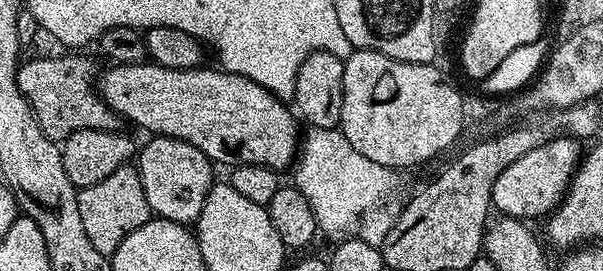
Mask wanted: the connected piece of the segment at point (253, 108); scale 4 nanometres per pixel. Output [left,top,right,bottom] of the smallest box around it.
[96,62,300,170]

